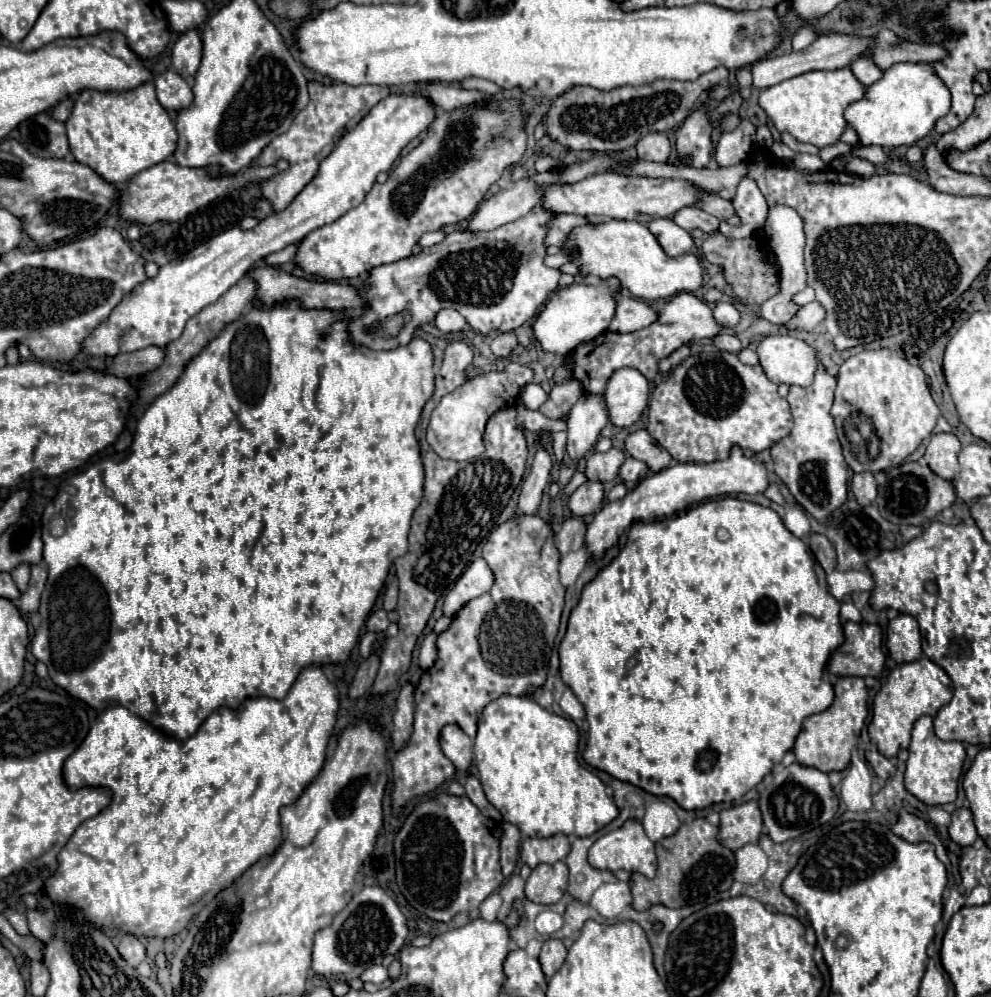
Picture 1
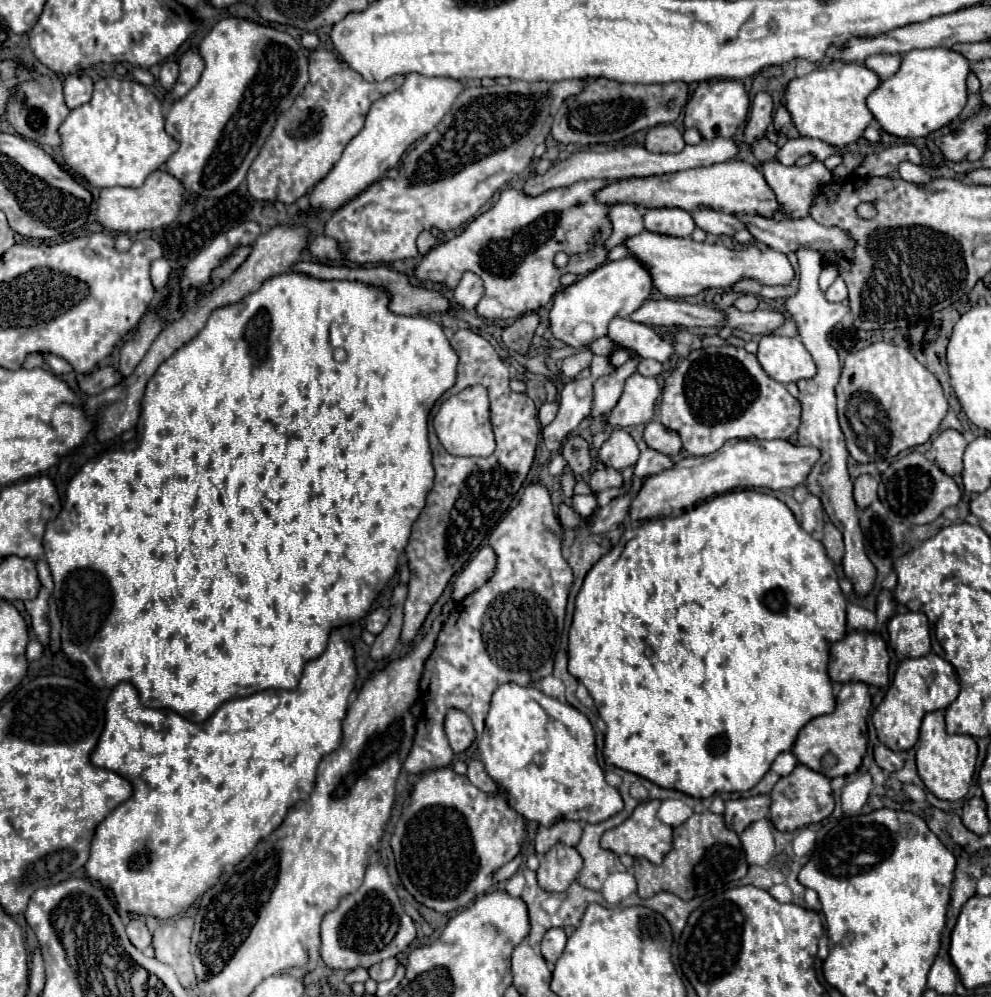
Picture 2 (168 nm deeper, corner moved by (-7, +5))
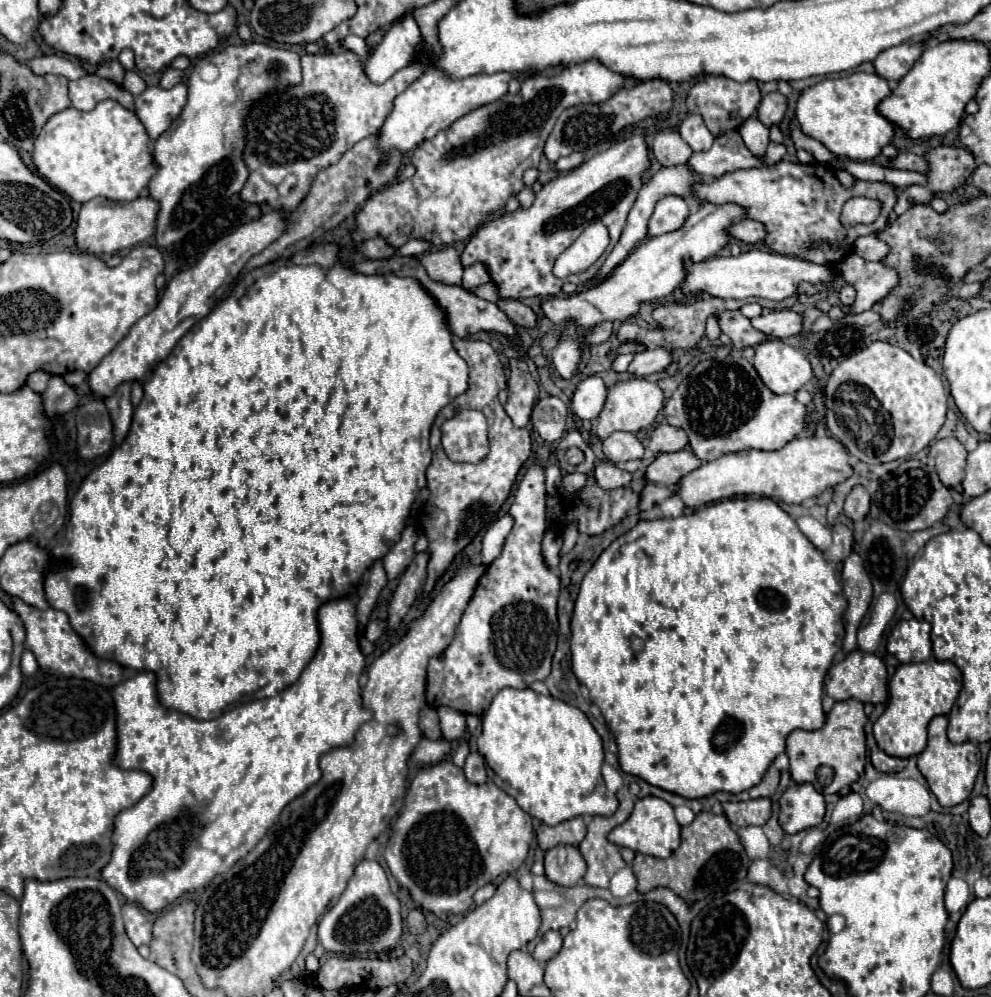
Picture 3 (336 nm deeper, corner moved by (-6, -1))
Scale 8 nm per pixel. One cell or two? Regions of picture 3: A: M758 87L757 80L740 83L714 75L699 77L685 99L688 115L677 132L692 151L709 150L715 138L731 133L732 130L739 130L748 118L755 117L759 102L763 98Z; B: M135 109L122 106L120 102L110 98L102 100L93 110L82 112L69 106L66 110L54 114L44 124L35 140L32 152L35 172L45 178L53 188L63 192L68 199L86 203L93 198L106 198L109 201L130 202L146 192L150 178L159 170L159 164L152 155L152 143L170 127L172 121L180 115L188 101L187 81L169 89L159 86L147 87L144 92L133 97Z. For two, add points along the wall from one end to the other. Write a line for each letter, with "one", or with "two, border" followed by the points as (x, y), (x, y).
A: two, border (688, 115), (696, 114), (714, 138)
B: two, border (135, 109), (139, 121), (152, 141)

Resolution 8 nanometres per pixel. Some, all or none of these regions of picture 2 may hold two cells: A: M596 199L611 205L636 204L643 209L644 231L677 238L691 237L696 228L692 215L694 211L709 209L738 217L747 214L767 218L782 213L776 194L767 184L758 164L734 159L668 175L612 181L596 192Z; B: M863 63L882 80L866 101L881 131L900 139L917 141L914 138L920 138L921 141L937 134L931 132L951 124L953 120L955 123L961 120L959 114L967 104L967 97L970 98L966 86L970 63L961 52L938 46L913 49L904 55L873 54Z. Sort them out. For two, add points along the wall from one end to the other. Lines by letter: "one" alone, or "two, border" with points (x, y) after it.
A: two, border (643, 209), (646, 207), (663, 206), (682, 207), (691, 213)
B: two, border (902, 55), (897, 71), (882, 80)

